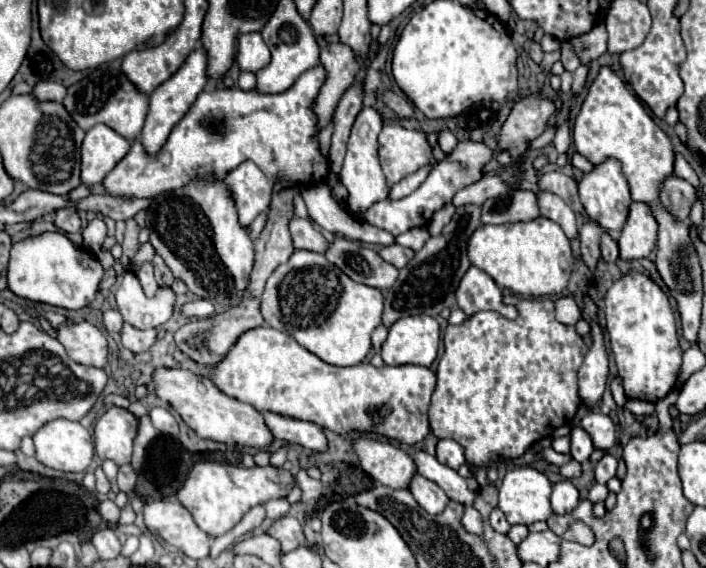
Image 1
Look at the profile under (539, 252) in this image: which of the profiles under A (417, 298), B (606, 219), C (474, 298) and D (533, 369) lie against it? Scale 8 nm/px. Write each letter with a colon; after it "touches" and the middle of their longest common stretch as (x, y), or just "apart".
A: touches (466, 244)
B: apart
C: touches (490, 277)
D: touches (528, 297)

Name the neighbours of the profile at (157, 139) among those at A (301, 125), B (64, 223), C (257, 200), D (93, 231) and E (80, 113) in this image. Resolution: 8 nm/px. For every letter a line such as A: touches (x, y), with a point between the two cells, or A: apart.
A: touches (171, 131)
B: apart
C: apart
D: apart
E: touches (144, 117)

